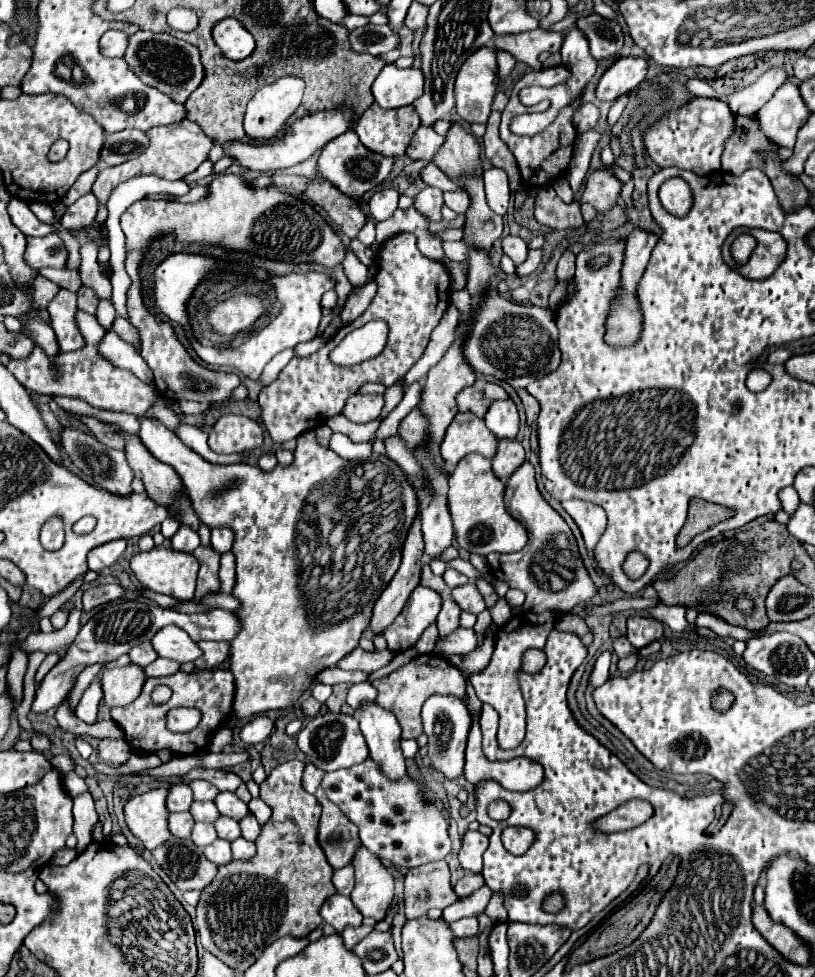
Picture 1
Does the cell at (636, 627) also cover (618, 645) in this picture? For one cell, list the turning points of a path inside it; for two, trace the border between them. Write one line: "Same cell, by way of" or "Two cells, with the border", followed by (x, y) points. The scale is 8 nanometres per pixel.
Two cells, with the border (626, 636), (629, 639), (629, 642), (633, 645), (633, 648), (636, 648), (638, 651)

